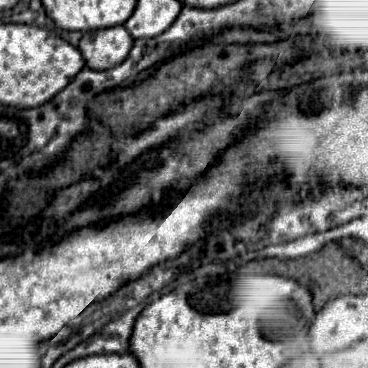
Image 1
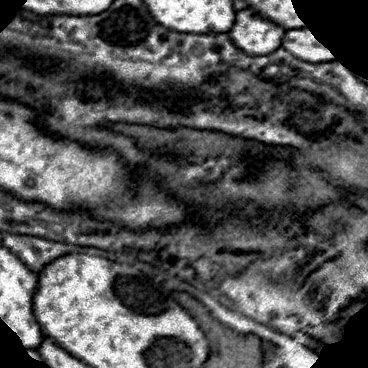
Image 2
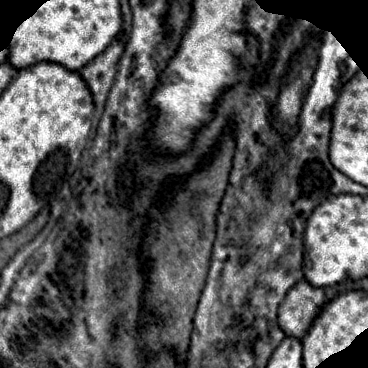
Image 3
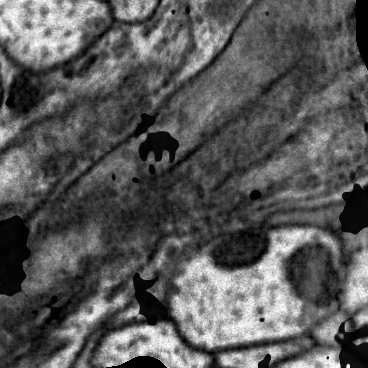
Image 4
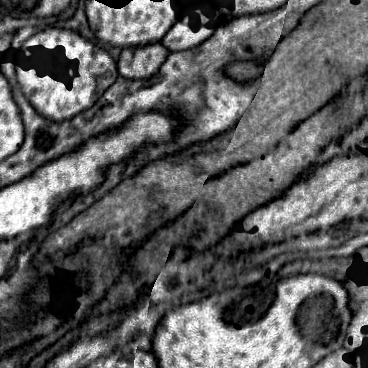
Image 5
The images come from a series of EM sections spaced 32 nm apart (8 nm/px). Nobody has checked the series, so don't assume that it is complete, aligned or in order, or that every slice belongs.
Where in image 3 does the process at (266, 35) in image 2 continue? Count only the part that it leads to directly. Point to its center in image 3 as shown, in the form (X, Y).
(297, 310)

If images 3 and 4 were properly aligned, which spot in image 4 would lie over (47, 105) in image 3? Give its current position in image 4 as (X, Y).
(206, 309)

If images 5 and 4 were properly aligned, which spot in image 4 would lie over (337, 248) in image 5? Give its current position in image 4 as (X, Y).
(335, 196)

